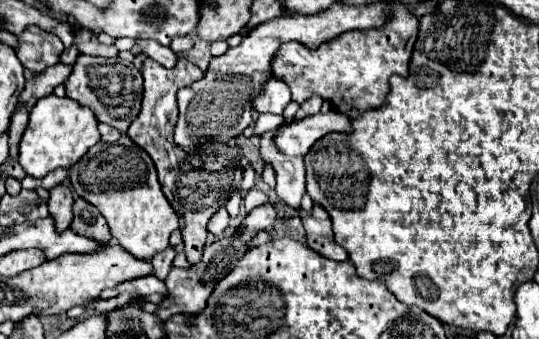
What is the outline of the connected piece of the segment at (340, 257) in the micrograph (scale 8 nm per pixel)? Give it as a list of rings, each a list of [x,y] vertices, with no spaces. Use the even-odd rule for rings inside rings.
[[[314,204],[310,214],[300,208],[300,218],[302,218],[304,230],[306,230],[308,246],[312,250],[316,250],[324,258],[330,258],[330,260],[336,260],[336,262],[346,262],[348,260],[346,250],[334,242],[330,216],[320,204]]]

